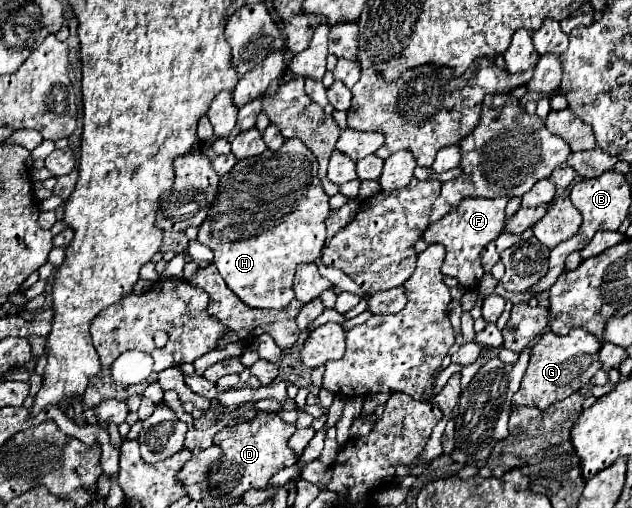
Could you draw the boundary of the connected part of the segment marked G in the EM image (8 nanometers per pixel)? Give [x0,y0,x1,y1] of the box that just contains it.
[513,328,601,410]

